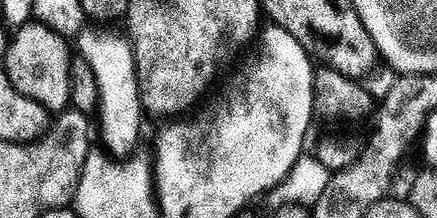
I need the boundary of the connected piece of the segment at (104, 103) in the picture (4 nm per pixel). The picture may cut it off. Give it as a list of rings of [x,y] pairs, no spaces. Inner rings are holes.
[[[86,26],[77,36],[80,58],[89,62],[98,83],[99,102],[97,116],[101,123],[102,146],[118,159],[128,158],[138,141],[141,125],[145,120],[143,103],[140,101],[139,78],[136,75],[135,53],[130,42],[113,32],[99,26]]]

